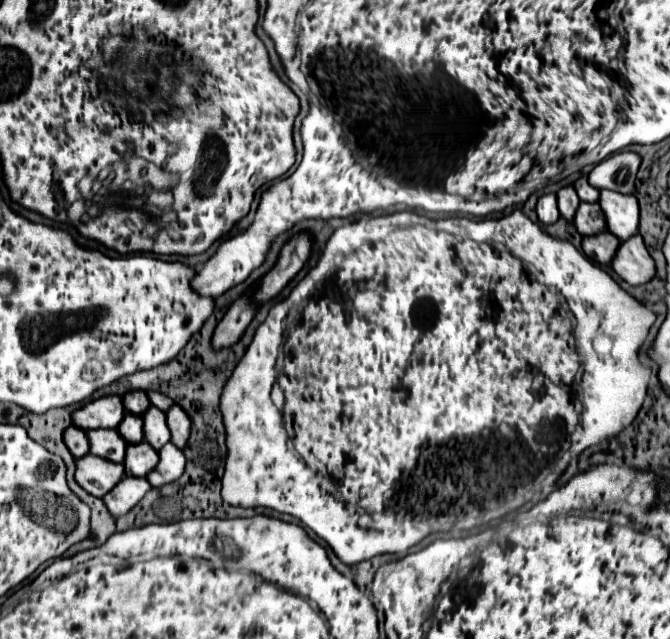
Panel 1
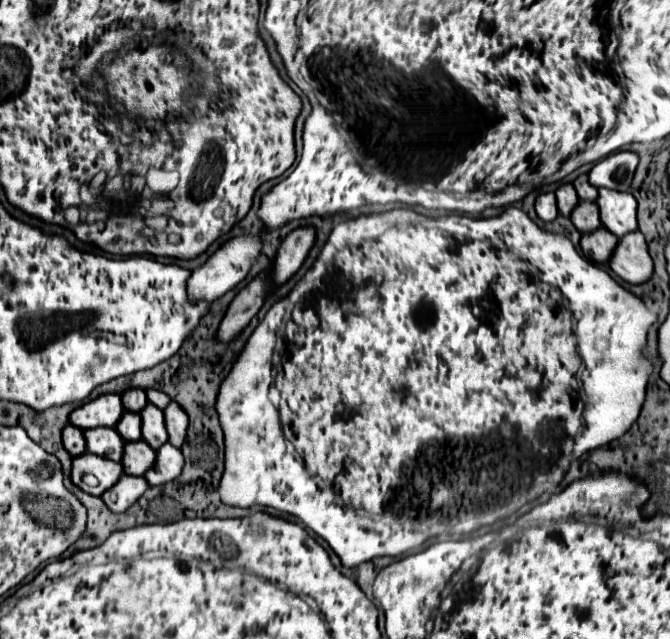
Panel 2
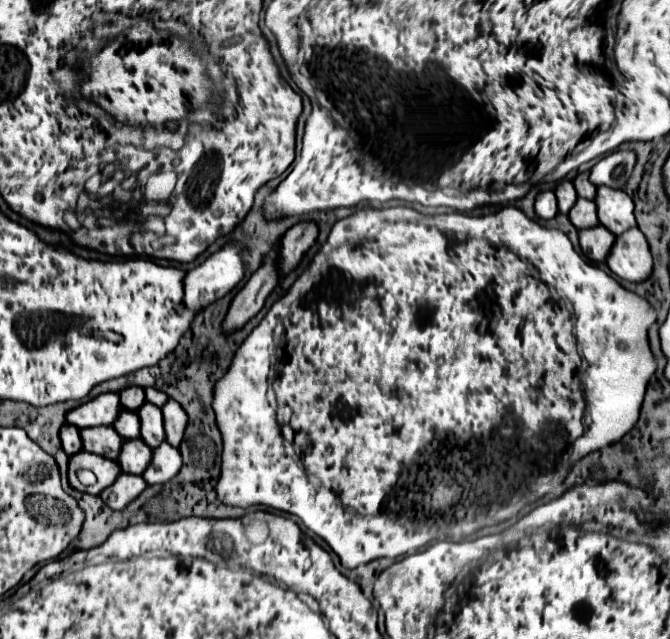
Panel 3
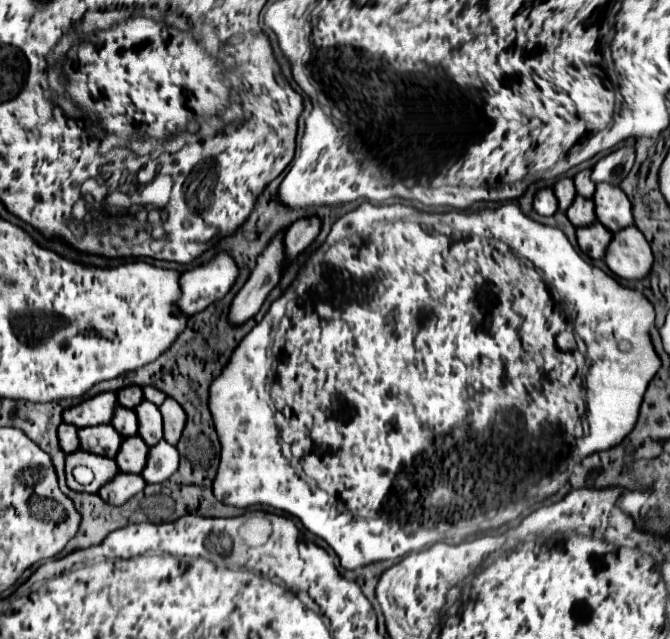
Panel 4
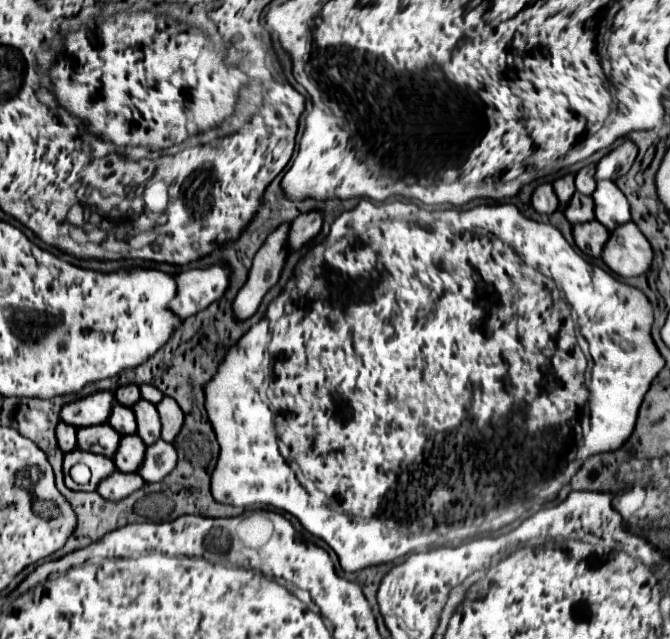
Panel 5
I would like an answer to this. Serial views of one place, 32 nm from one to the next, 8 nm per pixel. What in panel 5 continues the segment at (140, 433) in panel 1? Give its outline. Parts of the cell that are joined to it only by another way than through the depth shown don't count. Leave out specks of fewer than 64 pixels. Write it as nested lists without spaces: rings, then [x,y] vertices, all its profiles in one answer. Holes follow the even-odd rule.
[[[116,404],[116,408],[112,408],[112,420],[108,422],[112,424],[112,428],[116,428],[116,432],[120,432],[120,436],[136,434],[136,416],[130,408]]]

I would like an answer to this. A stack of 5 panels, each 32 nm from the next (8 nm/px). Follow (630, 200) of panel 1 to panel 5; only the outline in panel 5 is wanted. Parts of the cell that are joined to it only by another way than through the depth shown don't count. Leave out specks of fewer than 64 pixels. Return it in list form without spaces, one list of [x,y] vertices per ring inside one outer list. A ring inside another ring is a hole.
[[[610,180],[598,182],[598,188],[594,190],[592,200],[594,200],[596,220],[602,222],[608,230],[616,230],[618,226],[632,220],[630,204],[628,204],[624,192]]]

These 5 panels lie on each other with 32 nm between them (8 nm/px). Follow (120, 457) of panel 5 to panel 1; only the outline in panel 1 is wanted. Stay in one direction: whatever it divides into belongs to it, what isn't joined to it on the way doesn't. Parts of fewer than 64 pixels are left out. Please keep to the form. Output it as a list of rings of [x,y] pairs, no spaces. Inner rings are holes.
[[[146,442],[140,444],[130,444],[128,446],[128,456],[124,460],[124,468],[126,468],[126,476],[136,476],[136,478],[146,478],[156,464],[160,462],[158,452],[148,446]]]

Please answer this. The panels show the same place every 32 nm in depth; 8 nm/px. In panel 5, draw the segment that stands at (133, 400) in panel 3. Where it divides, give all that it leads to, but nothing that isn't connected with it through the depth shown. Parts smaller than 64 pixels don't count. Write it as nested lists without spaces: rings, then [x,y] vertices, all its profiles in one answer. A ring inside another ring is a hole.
[[[128,384],[128,386],[120,386],[116,392],[114,392],[118,404],[122,406],[128,406],[132,408],[138,400],[140,400],[140,388],[136,384]]]

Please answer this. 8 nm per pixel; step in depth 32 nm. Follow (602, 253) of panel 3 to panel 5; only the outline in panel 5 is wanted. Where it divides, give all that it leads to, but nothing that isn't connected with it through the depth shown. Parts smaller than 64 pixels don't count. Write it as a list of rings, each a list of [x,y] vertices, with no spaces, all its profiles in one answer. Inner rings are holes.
[[[592,220],[592,224],[580,224],[574,226],[574,240],[576,246],[590,258],[600,258],[602,250],[610,238],[608,228],[604,228],[598,220]]]

